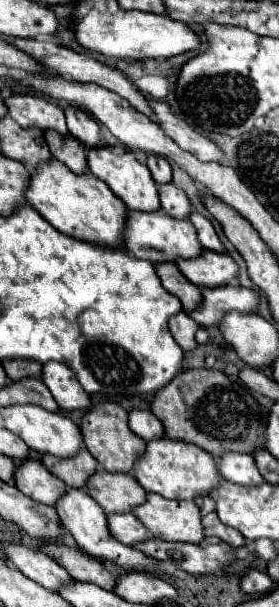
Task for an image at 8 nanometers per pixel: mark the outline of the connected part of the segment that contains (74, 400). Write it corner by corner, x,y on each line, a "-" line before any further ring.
59,362
43,364
41,380
51,390
53,398
63,410
87,410
91,406
89,394
81,388
73,370
67,364

